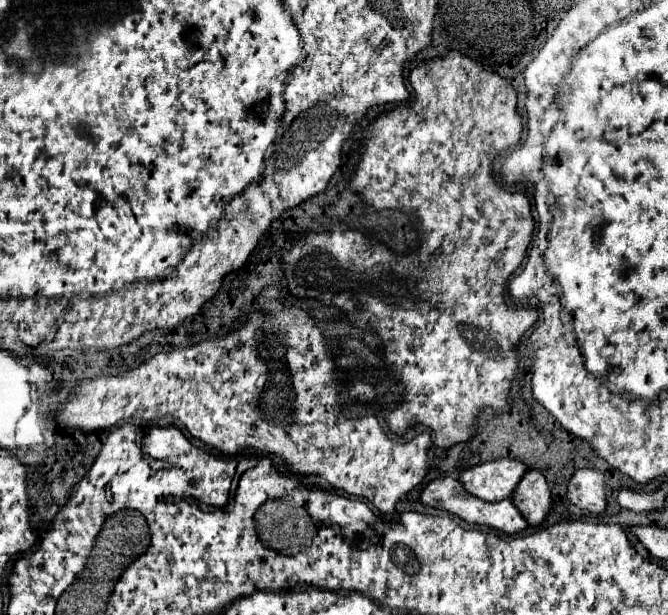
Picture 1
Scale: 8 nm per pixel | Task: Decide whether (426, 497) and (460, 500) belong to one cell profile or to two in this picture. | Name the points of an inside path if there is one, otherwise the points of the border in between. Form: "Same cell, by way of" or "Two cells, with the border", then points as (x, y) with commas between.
Same cell, by way of (459, 501)

